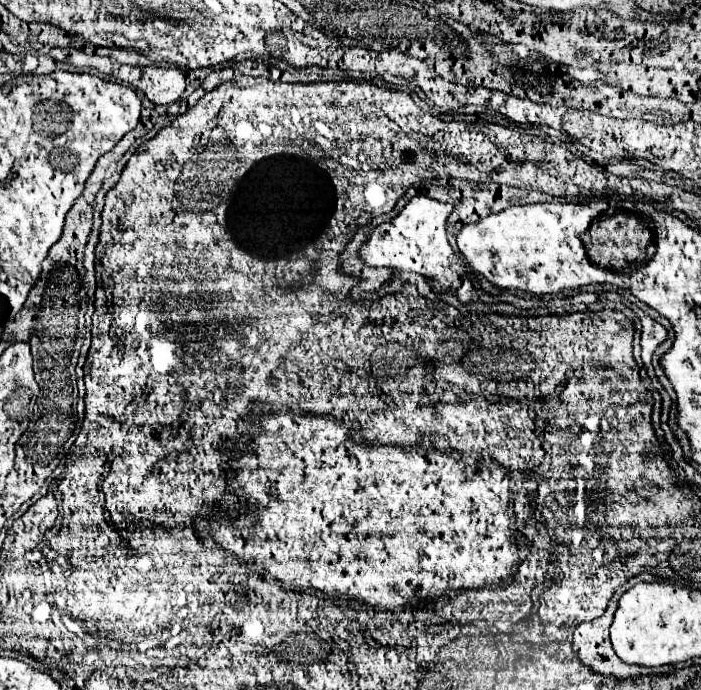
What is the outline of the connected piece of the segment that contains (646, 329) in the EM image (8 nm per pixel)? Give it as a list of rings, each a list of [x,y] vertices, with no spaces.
[[[632,308],[632,310],[642,320],[642,358],[644,358],[644,364],[648,366],[648,370],[652,372],[654,370],[652,368],[652,354],[668,338],[668,330],[660,322],[652,320],[646,312],[642,312],[642,310],[638,312],[638,308]]]

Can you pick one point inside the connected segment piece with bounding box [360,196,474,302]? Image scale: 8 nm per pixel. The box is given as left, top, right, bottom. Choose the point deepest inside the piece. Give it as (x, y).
(416, 239)

